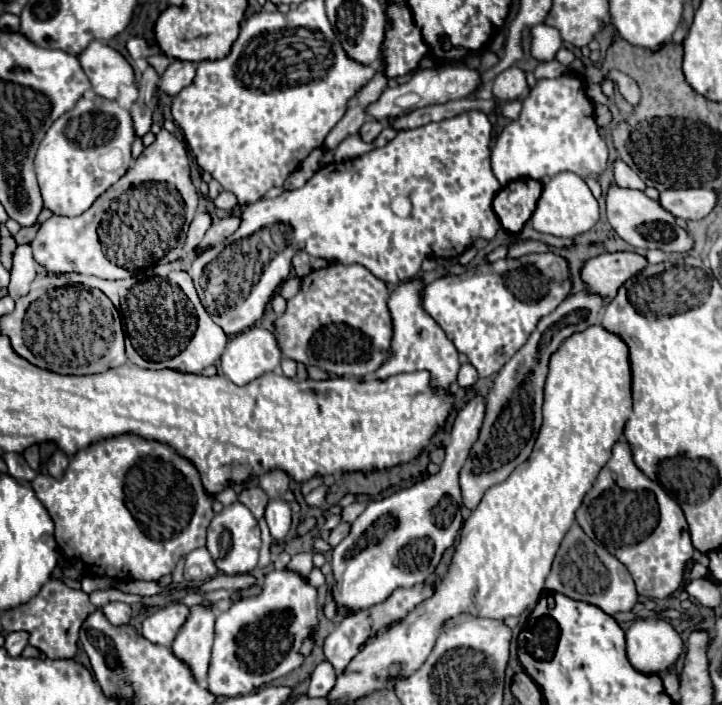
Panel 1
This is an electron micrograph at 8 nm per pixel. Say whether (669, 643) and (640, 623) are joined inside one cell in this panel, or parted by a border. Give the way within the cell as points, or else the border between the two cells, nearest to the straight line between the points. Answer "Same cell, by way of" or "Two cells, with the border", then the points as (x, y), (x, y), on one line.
Same cell, by way of (655, 631)

